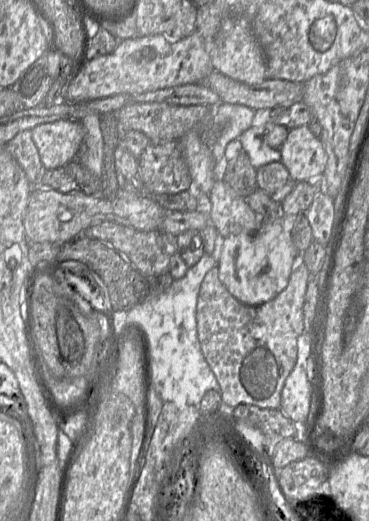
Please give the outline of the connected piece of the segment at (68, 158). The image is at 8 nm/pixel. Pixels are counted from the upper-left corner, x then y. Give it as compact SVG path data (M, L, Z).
M60 119L42 123L31 129L45 169L62 167L73 161L84 137L82 123L73 119Z

